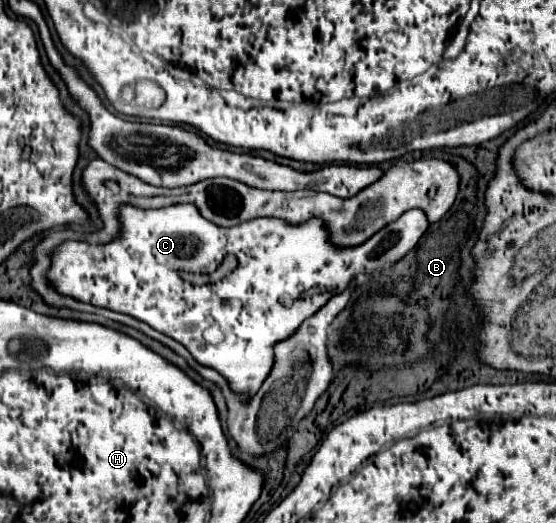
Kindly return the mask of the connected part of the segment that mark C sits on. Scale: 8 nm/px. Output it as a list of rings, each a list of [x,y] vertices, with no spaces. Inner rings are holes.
[[[176,203],[170,207],[162,207],[162,209],[140,209],[134,205],[120,205],[120,213],[118,213],[118,221],[120,221],[120,233],[116,239],[112,239],[112,243],[86,243],[86,241],[62,241],[52,253],[50,253],[50,269],[46,273],[48,283],[52,285],[54,291],[72,297],[76,301],[82,303],[90,303],[94,307],[104,307],[116,313],[124,313],[130,315],[142,323],[148,323],[152,329],[156,329],[158,333],[164,333],[168,337],[172,337],[174,341],[182,343],[190,355],[206,367],[216,369],[224,379],[228,379],[228,385],[234,393],[238,395],[246,395],[252,397],[258,389],[260,383],[264,383],[264,379],[268,377],[268,373],[272,371],[274,365],[274,345],[280,341],[286,341],[286,337],[292,337],[292,333],[296,333],[296,329],[308,319],[312,317],[312,313],[316,313],[320,307],[324,307],[328,303],[328,299],[332,299],[334,295],[342,293],[352,281],[356,281],[358,275],[372,275],[376,269],[382,269],[388,263],[396,263],[400,261],[418,241],[420,237],[426,233],[428,229],[428,221],[426,215],[420,209],[412,209],[406,211],[400,219],[396,219],[394,223],[386,225],[384,229],[380,229],[378,233],[374,233],[368,241],[364,241],[364,245],[356,245],[356,247],[338,247],[330,241],[330,231],[326,227],[326,223],[322,219],[308,219],[300,225],[292,225],[284,219],[274,219],[274,217],[258,217],[252,221],[244,221],[240,225],[234,227],[218,227],[212,225],[208,219],[204,219],[200,215],[200,211],[196,209],[196,205],[188,205],[188,203]]]

